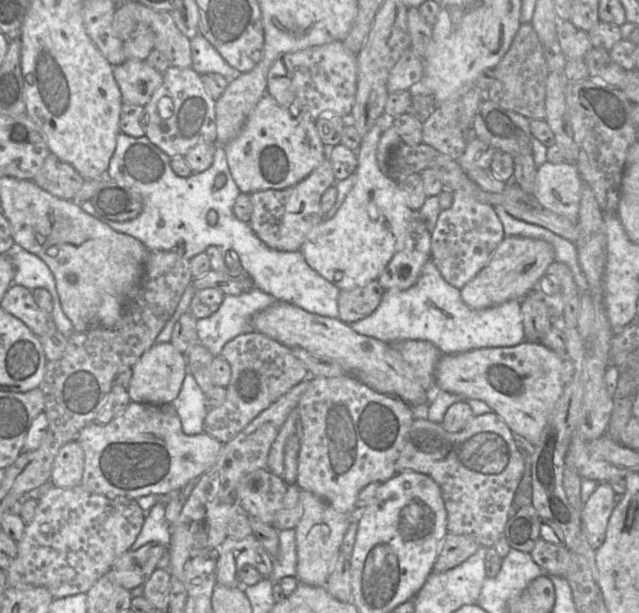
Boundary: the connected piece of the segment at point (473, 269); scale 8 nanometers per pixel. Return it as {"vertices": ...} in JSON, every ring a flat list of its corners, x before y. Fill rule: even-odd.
{"vertices":[[459,191,452,192,452,198,452,205,440,211,431,233,431,258,444,280,460,290,488,263,505,236,494,206]]}

